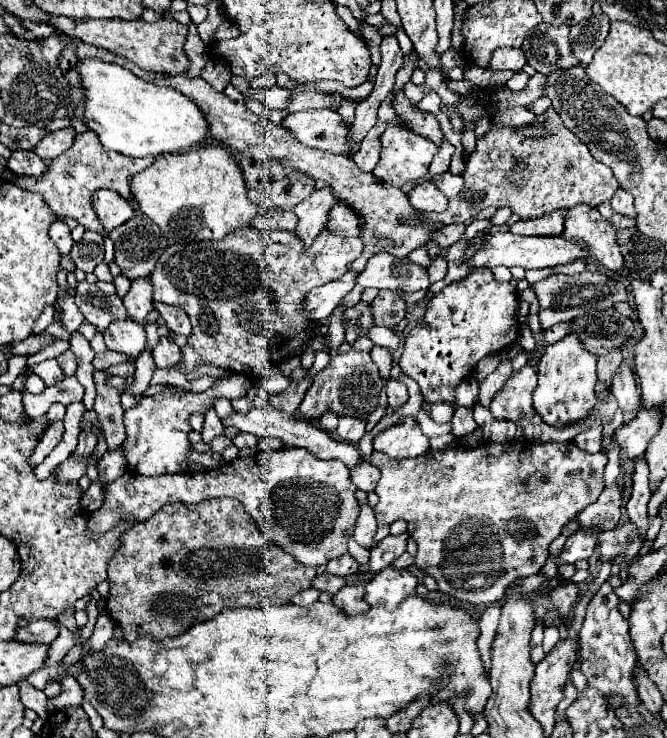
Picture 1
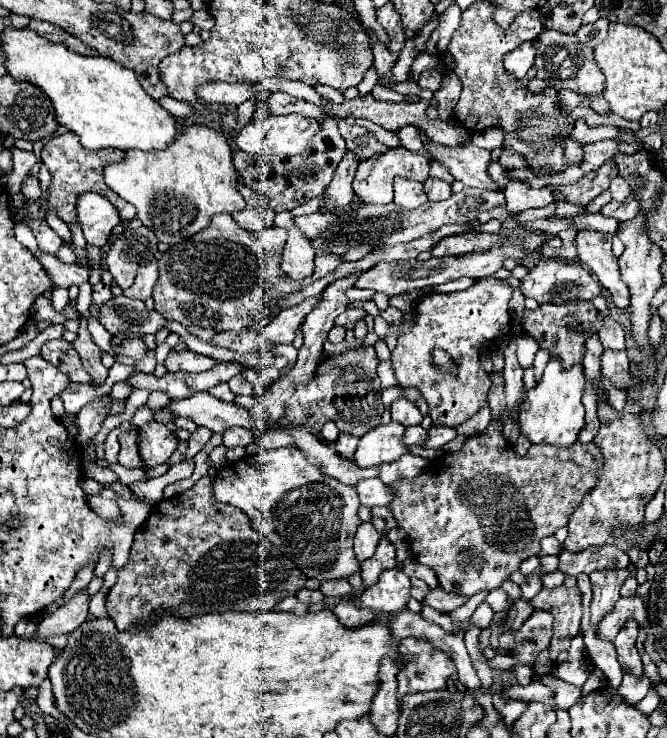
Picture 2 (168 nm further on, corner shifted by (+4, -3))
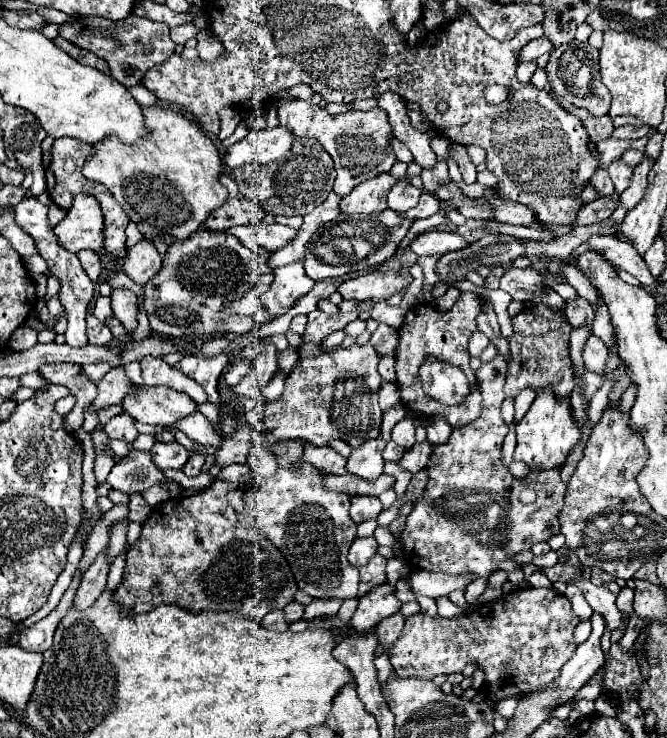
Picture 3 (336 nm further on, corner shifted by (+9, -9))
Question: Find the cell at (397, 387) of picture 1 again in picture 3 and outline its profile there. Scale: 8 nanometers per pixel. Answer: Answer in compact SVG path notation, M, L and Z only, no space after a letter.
M404 417L402 421L398 421L392 429L392 441L404 449L410 449L416 441L414 441L414 425L408 417Z

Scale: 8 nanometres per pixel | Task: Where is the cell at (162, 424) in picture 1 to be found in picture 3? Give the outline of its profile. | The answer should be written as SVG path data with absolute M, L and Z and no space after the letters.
M156 441L150 455L152 455L152 461L158 469L182 469L190 457L186 447L182 447L176 441L172 441L172 443Z

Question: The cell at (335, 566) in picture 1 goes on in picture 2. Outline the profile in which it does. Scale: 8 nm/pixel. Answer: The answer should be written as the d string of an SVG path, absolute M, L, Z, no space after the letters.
M339 579L339 581L325 581L325 583L321 583L319 591L325 597L347 597L347 595L351 595L353 587L349 585L349 581Z

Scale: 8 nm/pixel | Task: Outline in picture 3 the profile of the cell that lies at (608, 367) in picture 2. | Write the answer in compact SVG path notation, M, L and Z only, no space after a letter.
M590 335L588 341L586 341L586 347L584 347L584 363L586 363L586 369L592 371L592 373L598 373L598 375L604 375L606 371L606 363L608 363L608 349L606 345Z

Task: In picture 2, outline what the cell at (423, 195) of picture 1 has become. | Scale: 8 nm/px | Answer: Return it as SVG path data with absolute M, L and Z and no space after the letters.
M395 179L395 203L401 209L415 209L427 203L427 195L423 191L423 183L409 181L409 179Z

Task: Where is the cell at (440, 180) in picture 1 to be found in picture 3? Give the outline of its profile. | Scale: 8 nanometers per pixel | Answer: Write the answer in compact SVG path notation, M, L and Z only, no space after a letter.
M424 191L424 193L420 195L420 201L418 201L418 205L416 205L414 209L406 211L406 213L404 213L404 217L408 217L408 219L430 217L430 215L432 215L432 213L436 213L438 209L440 209L440 199L438 199L434 193L428 193L428 191Z

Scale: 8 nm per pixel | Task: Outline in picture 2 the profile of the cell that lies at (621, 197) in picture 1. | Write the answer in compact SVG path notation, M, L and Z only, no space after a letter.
M615 177L611 187L609 187L609 191L611 191L611 197L615 201L625 201L629 197L629 193L631 193L631 187L623 177Z

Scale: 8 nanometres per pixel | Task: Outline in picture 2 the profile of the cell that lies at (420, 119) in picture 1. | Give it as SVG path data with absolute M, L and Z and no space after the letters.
M425 143L425 147L433 153L435 161L443 163L445 167L451 169L455 179L459 179L465 185L477 187L477 189L487 189L487 191L501 191L501 187L487 175L489 167L489 151L479 149L475 145L465 145L465 147L445 147L439 143Z

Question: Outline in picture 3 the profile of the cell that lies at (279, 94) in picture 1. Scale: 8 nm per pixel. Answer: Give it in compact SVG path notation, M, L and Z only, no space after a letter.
M294 99L294 101L288 101L288 103L278 107L278 119L280 119L280 125L292 129L296 133L296 137L316 137L324 145L324 149L334 159L334 167L336 167L336 173L338 173L338 177L334 181L334 189L340 195L350 193L358 183L380 175L380 171L390 171L397 161L394 152L388 145L388 141L392 137L392 127L388 123L388 115L386 115L386 111L382 111L378 107L372 109L372 111L346 111L346 113L340 113L340 115L330 115L320 105L310 105L306 101L296 101Z

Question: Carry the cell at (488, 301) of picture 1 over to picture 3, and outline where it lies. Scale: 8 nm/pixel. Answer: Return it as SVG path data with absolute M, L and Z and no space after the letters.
M462 293L460 299L454 303L454 307L448 311L440 311L430 303L420 303L406 313L404 325L398 331L398 347L396 347L396 355L394 355L396 357L396 385L400 389L404 405L408 405L410 409L414 409L422 415L428 415L428 417L444 417L444 421L448 421L450 427L464 427L480 417L482 391L476 385L476 381L470 383L470 393L464 397L462 403L448 407L448 405L428 397L422 391L420 379L418 379L418 367L426 353L426 355L436 355L444 361L450 361L450 363L458 365L466 377L474 377L474 373L470 369L468 341L478 331L476 319L482 313L482 307L484 307L484 301L478 293Z

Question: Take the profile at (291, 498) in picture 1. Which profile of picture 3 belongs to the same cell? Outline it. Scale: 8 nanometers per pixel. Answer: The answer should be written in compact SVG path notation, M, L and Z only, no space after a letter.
M300 459L296 465L298 469L278 467L272 477L256 475L258 485L254 489L246 489L244 493L246 519L256 531L264 533L268 541L272 541L272 545L276 545L282 551L294 573L298 589L306 591L312 597L340 597L340 599L356 597L360 575L358 569L350 565L346 559L350 543L356 537L356 523L348 515L350 497L346 493L324 491L318 469L314 465L308 465L308 461Z

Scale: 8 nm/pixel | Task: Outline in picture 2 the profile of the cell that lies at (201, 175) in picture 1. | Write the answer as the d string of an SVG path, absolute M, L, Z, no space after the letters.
M201 123L183 125L177 139L163 151L125 151L123 161L105 165L105 183L137 207L137 219L169 245L203 231L215 213L235 213L245 207L237 191L237 171L227 139Z

